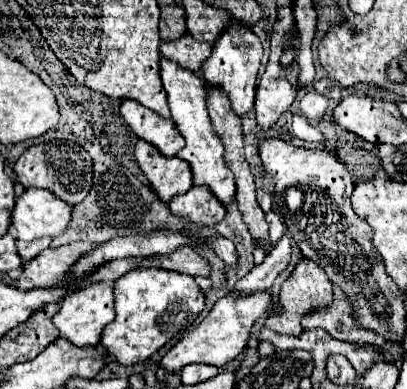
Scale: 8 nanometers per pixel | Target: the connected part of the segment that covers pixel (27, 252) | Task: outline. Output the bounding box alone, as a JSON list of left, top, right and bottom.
[16,237,50,261]

